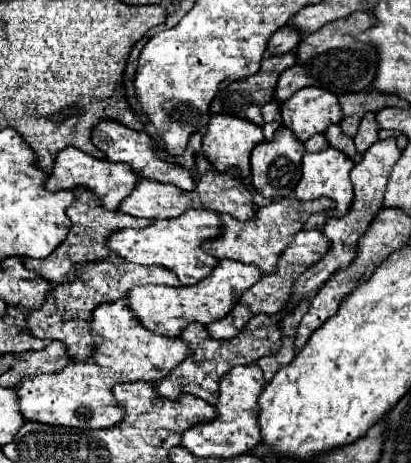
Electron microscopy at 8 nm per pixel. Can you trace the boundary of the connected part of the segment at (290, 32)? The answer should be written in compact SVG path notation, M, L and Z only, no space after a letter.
M287 25L273 35L265 55L281 55L287 51L293 51L299 45L299 41L301 41L301 33L293 25Z

